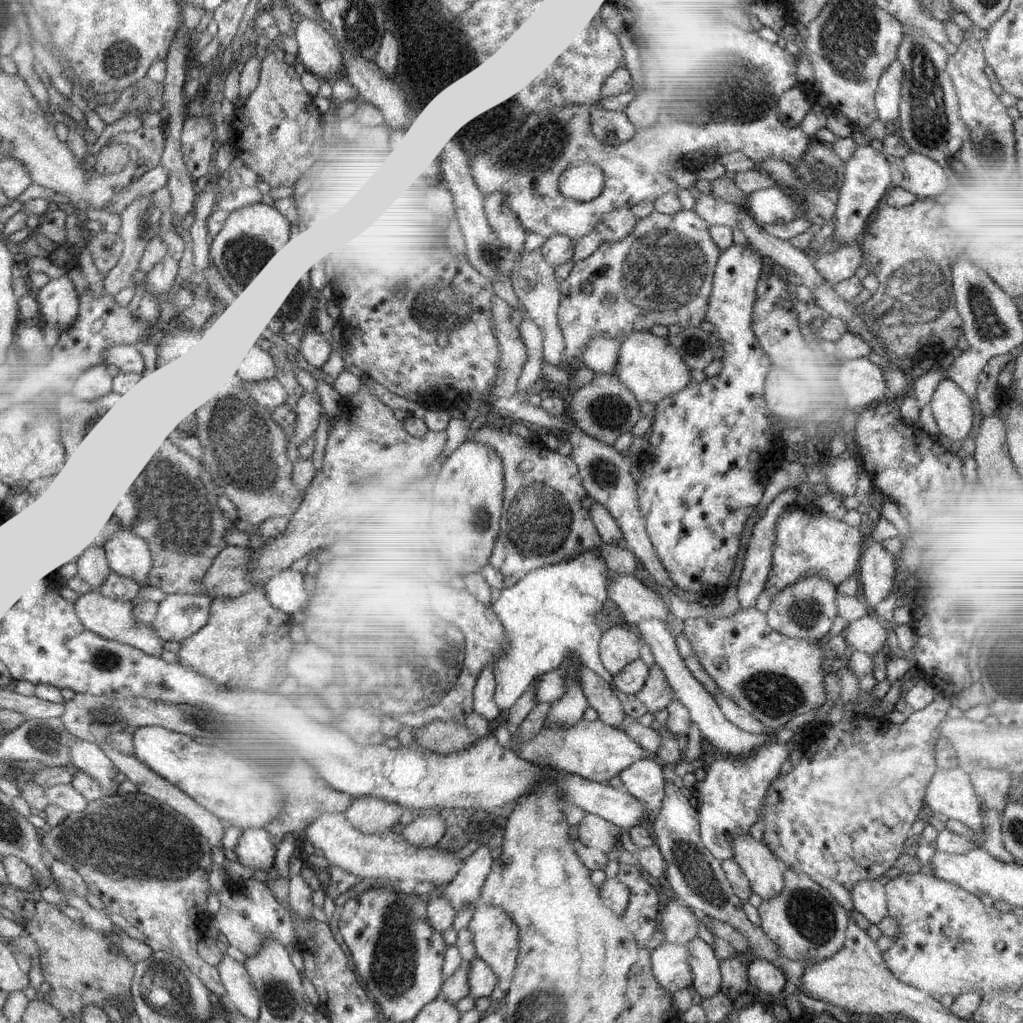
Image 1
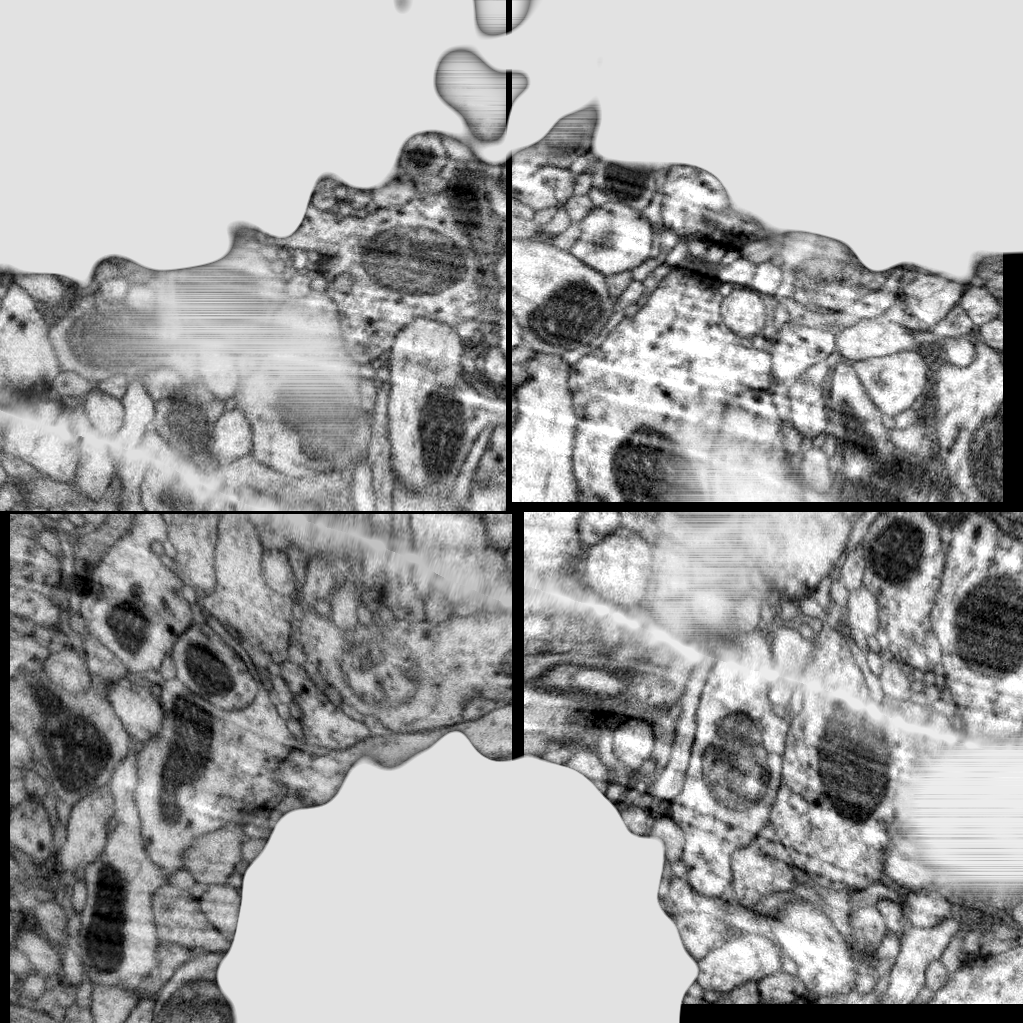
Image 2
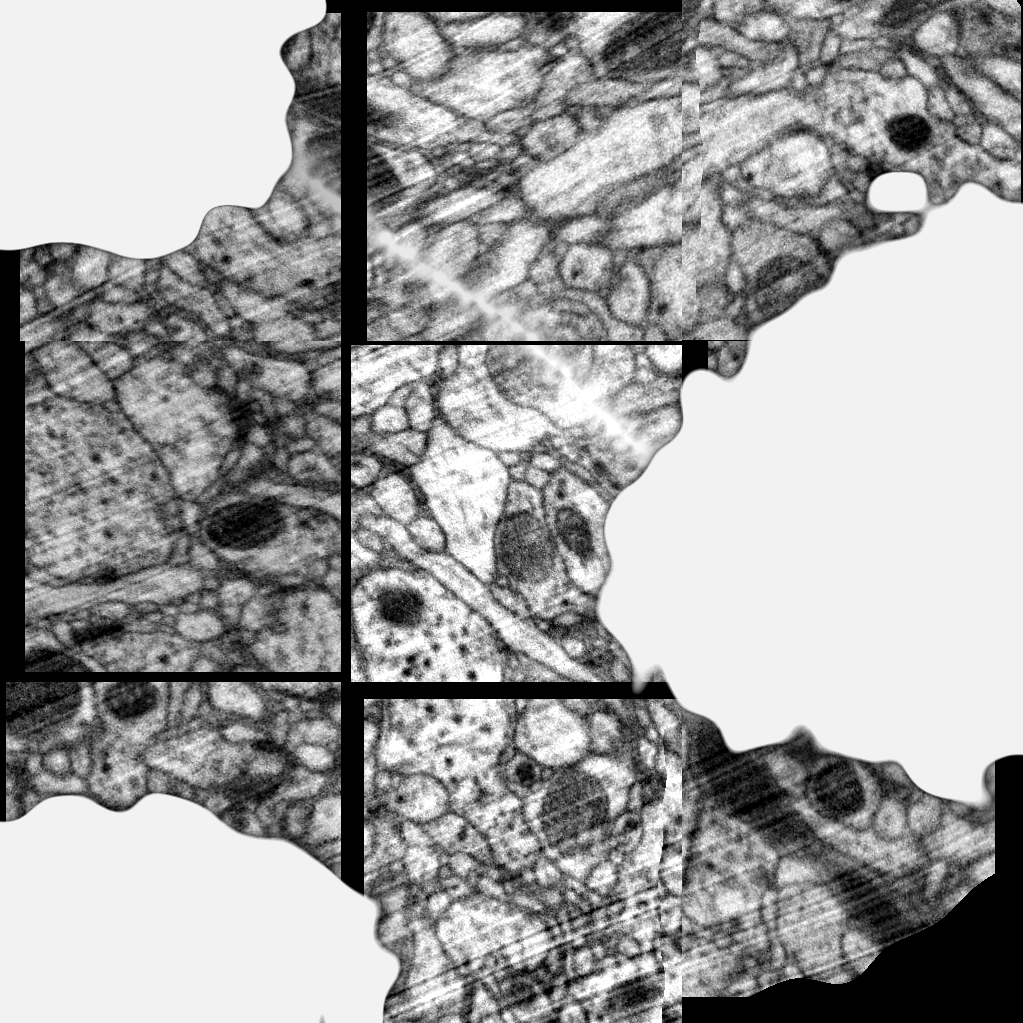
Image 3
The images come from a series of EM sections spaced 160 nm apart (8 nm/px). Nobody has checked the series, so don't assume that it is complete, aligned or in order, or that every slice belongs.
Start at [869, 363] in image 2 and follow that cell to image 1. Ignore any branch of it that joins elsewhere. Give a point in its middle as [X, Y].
[951, 408]

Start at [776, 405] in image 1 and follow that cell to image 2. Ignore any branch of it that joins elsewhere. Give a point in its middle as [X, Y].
[743, 311]

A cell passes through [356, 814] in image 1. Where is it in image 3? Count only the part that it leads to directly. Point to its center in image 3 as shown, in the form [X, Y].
[452, 254]

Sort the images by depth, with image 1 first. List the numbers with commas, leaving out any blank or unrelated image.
1, 3, 2

